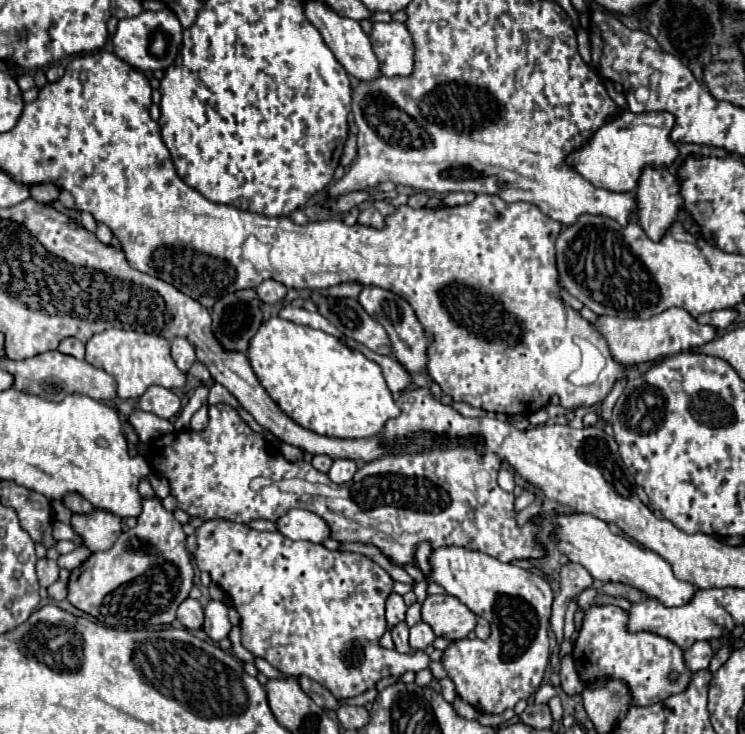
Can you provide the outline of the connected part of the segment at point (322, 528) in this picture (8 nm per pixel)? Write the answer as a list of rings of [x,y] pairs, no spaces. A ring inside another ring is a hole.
[[[291,509],[275,523],[277,523],[277,531],[293,541],[303,539],[311,543],[323,543],[329,537],[327,523],[319,515],[305,509]]]

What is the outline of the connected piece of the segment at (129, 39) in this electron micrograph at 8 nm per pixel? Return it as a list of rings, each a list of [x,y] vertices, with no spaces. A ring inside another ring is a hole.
[[[169,9],[143,11],[135,17],[121,19],[111,41],[115,47],[115,55],[119,59],[127,61],[131,67],[139,71],[155,71],[155,69],[167,69],[175,61],[181,47],[181,33],[183,27],[175,17],[175,13],[171,13]]]

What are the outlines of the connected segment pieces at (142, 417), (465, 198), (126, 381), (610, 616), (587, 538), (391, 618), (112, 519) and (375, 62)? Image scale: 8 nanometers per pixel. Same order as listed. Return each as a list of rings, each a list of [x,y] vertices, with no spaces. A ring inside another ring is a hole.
[[[133,409],[133,413],[127,417],[127,421],[143,443],[149,443],[151,439],[159,439],[167,433],[173,433],[173,423],[171,421],[159,419],[157,415],[145,413],[141,409]]]
[[[447,193],[443,197],[443,205],[463,205],[475,198],[474,193]]]
[[[107,329],[89,339],[85,361],[115,377],[119,385],[117,395],[121,399],[137,401],[151,385],[181,389],[187,383],[187,375],[175,365],[171,357],[171,343],[159,335],[125,331],[125,329]]]
[[[595,605],[585,611],[583,627],[573,647],[573,661],[583,685],[605,679],[619,679],[629,687],[631,705],[639,707],[659,703],[669,695],[685,691],[691,679],[691,671],[685,667],[683,661],[683,651],[673,641],[647,631],[629,633],[627,613],[613,605]],[[673,673],[679,675],[675,681],[671,679]]]
[[[563,515],[557,517],[557,539],[559,539],[559,549],[565,553],[573,563],[583,565],[593,579],[599,579],[603,583],[607,581],[619,581],[623,585],[631,585],[645,593],[647,597],[655,597],[657,601],[663,601],[667,607],[679,607],[687,605],[691,597],[697,593],[695,585],[687,581],[679,581],[673,575],[671,565],[659,557],[655,551],[649,551],[637,543],[631,543],[627,537],[613,535],[607,527],[605,521],[593,517],[593,515]]]
[[[391,593],[387,599],[387,629],[393,629],[397,623],[405,621],[405,603],[403,597],[397,593]]]
[[[95,509],[91,515],[73,515],[71,527],[91,551],[111,549],[121,535],[121,519],[101,509]]]
[[[307,1],[305,3],[305,15],[319,29],[327,47],[333,51],[333,55],[337,57],[337,61],[345,67],[345,71],[349,75],[353,75],[359,81],[375,81],[383,75],[379,69],[379,59],[373,53],[371,39],[365,35],[365,31],[361,29],[361,25],[357,21],[347,19],[347,17],[339,17],[335,11],[331,11],[329,7],[325,7],[319,1]]]

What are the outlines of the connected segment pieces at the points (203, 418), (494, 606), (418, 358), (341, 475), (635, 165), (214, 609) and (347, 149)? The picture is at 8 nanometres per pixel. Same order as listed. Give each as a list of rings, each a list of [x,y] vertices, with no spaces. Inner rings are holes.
[[[201,405],[201,409],[193,415],[191,419],[191,429],[193,431],[203,431],[209,423],[209,413],[207,413],[207,405]]]
[[[443,547],[431,553],[431,579],[445,587],[445,591],[453,597],[457,597],[461,603],[465,603],[475,615],[481,615],[491,623],[491,635],[489,639],[465,638],[456,640],[443,651],[441,665],[447,671],[447,677],[455,683],[457,695],[471,703],[479,713],[487,715],[501,715],[505,709],[515,707],[519,699],[529,699],[541,685],[545,669],[549,665],[549,659],[535,659],[535,655],[549,655],[549,617],[551,617],[551,603],[555,599],[555,593],[551,585],[539,577],[533,575],[517,565],[501,563],[495,557],[489,557],[479,551],[471,551],[465,547]]]
[[[367,285],[361,289],[359,293],[359,303],[361,307],[375,319],[379,321],[387,333],[389,333],[389,339],[393,343],[393,355],[397,357],[397,361],[413,375],[413,373],[425,373],[427,369],[427,345],[429,345],[429,335],[423,331],[421,323],[417,321],[411,305],[401,299],[399,295],[387,291],[387,289],[381,289],[381,287],[375,287],[375,285]]]
[[[335,459],[333,461],[333,467],[329,469],[329,479],[333,481],[333,483],[347,483],[347,481],[351,481],[353,479],[353,475],[355,475],[355,471],[357,471],[357,463],[355,461],[351,461],[351,459]]]
[[[623,111],[619,119],[605,123],[583,149],[571,153],[567,163],[573,165],[595,187],[619,193],[635,191],[643,169],[667,169],[677,161],[679,151],[677,145],[671,141],[673,127],[675,117],[665,111],[641,115]]]
[[[209,601],[205,607],[205,623],[203,623],[203,631],[213,639],[213,641],[221,641],[229,635],[231,631],[231,621],[227,617],[227,607],[223,601]]]
[[[349,135],[349,139],[347,139],[347,143],[345,143],[345,147],[343,147],[343,155],[341,155],[341,165],[347,169],[349,167],[349,163],[353,161],[353,157],[355,157],[355,153],[357,153],[357,145],[355,145],[355,135]]]

